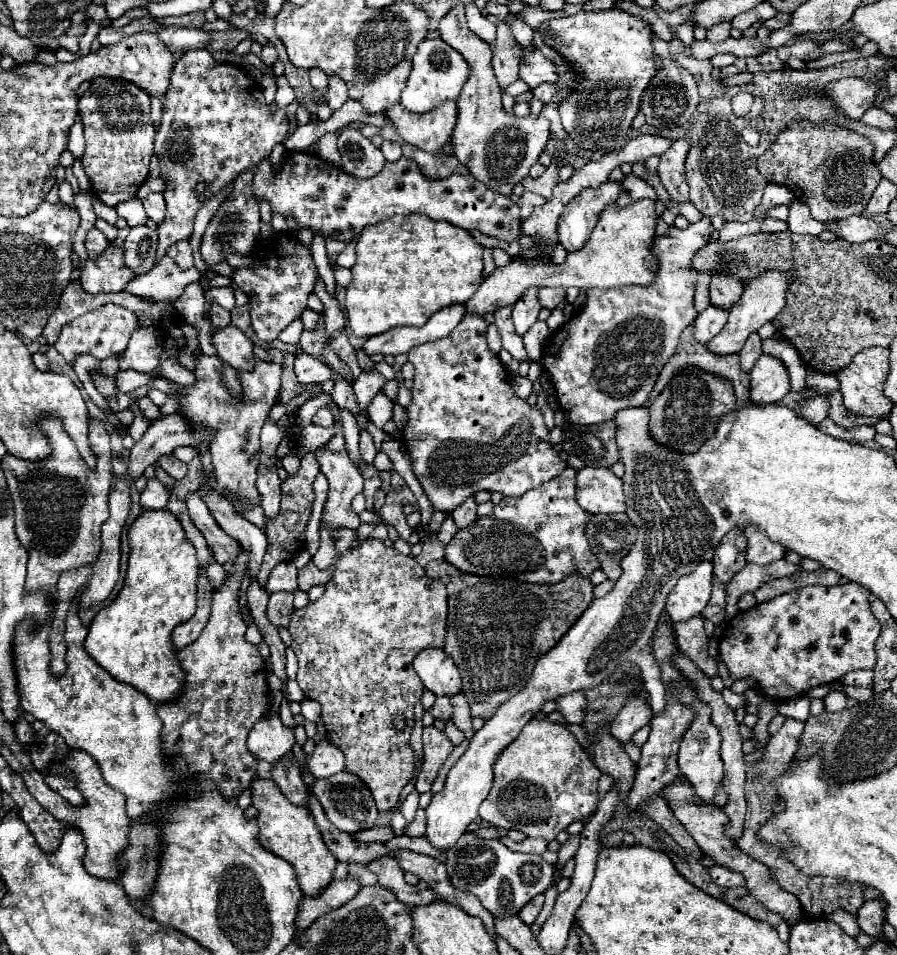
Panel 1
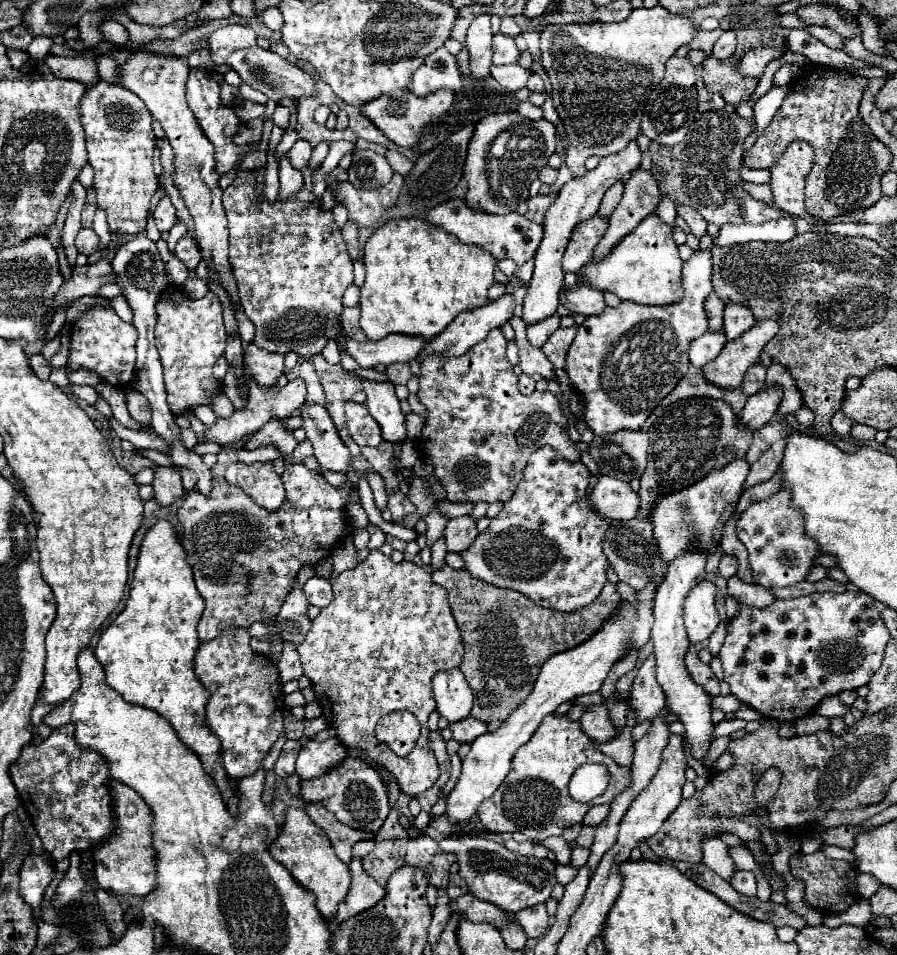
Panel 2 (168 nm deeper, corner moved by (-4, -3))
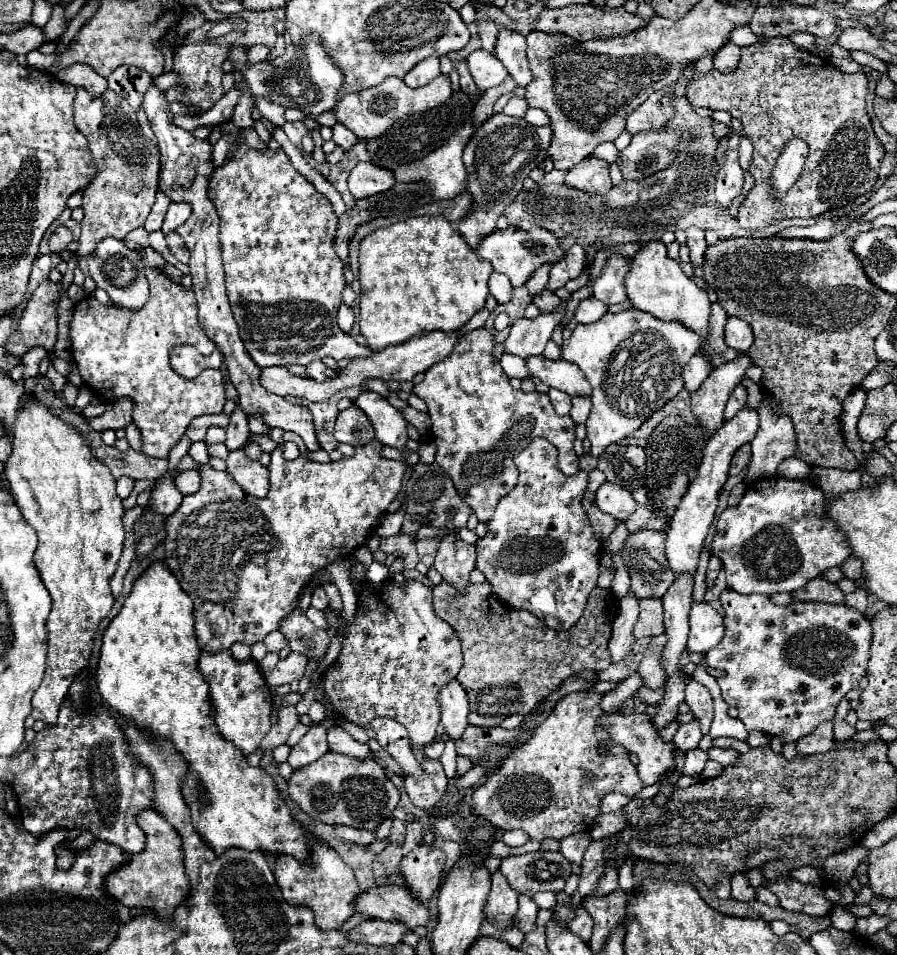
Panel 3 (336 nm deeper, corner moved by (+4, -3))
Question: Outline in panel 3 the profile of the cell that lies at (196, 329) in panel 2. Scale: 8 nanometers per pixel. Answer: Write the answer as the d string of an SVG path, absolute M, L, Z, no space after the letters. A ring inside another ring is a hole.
M147 265L147 277L149 277L150 285L149 301L141 311L121 311L121 307L115 307L115 305L105 307L97 299L85 297L73 309L69 337L71 337L71 355L73 355L73 361L79 369L79 375L83 377L85 385L89 385L93 391L97 391L101 397L105 397L105 401L113 401L123 395L131 397L135 401L133 423L141 431L143 453L147 457L167 459L171 447L177 443L177 439L183 437L183 433L193 417L223 411L225 389L223 389L221 371L207 369L197 379L185 379L177 371L173 371L169 357L177 345L193 345L201 355L207 357L215 351L215 343L199 327L197 301L193 299L191 289L183 289L179 283L165 277L165 273L161 269L151 269L149 265Z

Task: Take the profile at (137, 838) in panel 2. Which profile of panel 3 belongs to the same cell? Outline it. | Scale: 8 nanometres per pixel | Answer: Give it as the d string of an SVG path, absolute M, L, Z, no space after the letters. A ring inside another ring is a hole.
M149 807L139 811L135 821L145 833L145 849L129 855L125 865L105 877L105 891L125 907L157 907L161 915L169 915L169 911L185 899L185 891L189 891L189 881L181 867L181 837Z

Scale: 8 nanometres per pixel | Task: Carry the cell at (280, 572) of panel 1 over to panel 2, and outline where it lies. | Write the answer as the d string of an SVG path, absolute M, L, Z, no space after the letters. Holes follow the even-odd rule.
M311 577L309 583L305 583L305 595L309 599L311 605L315 607L327 607L333 599L333 591L331 591L331 583L329 579L323 577Z

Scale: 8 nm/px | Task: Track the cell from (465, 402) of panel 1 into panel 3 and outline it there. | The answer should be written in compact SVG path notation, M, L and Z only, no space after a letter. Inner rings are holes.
M487 327L469 331L461 337L449 359L429 367L423 381L413 387L413 393L427 403L437 447L435 463L451 477L461 499L485 523L493 517L499 499L517 483L513 457L535 437L543 437L557 447L565 475L579 471L573 451L573 419L557 415L547 393L515 391L501 363L493 357L493 347L495 337Z

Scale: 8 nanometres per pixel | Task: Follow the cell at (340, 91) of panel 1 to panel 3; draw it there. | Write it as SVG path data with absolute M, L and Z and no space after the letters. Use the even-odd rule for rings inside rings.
M337 123L337 125L333 127L333 141L335 141L337 145L341 145L345 151L349 151L351 145L357 141L357 137L355 137L353 131L349 131L345 125Z

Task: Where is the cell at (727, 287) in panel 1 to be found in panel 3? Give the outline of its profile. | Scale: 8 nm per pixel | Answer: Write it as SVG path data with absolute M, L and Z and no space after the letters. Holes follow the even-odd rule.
M727 317L727 325L725 325L725 343L741 353L745 353L751 343L753 343L753 331L751 327L737 317Z

